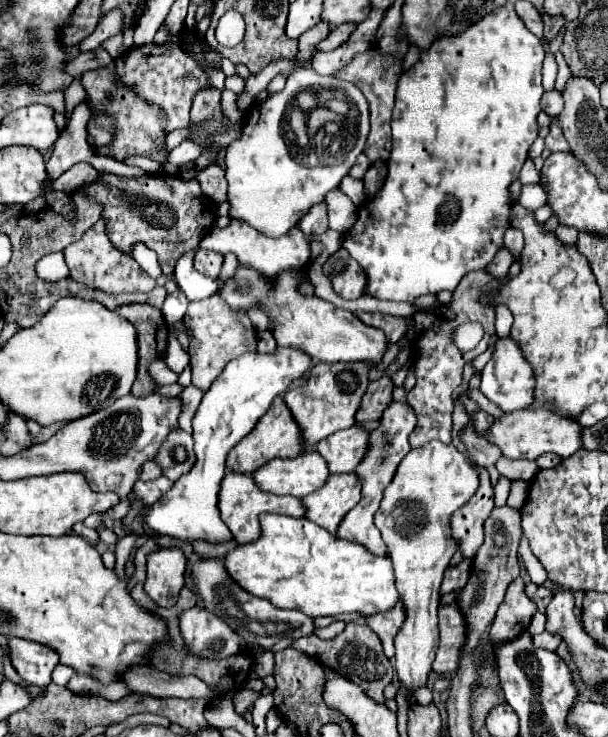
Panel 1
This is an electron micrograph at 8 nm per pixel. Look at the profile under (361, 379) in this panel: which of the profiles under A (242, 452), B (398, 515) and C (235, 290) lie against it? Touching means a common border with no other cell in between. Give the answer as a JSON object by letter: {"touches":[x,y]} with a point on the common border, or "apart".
{"A":{"touches":[294,421]},"B":"apart","C":{"touches":[342,361]}}

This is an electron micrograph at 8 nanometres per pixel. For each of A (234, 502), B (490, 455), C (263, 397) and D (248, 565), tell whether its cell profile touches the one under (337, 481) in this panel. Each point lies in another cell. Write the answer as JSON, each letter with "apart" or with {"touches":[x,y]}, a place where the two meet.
{"A":{"touches":[303,506]},"B":"apart","C":"apart","D":{"touches":[319,526]}}

